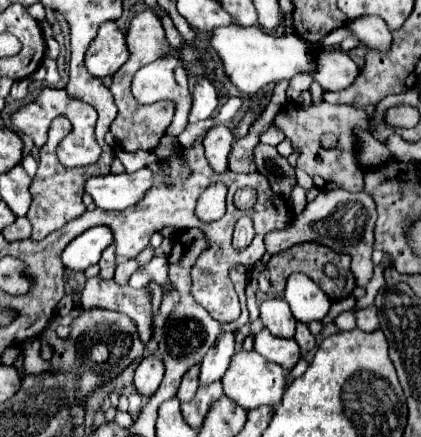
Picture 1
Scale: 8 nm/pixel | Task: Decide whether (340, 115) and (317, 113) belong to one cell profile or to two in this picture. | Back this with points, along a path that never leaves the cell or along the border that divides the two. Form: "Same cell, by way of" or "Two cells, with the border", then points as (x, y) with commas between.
Same cell, by way of (330, 111)

